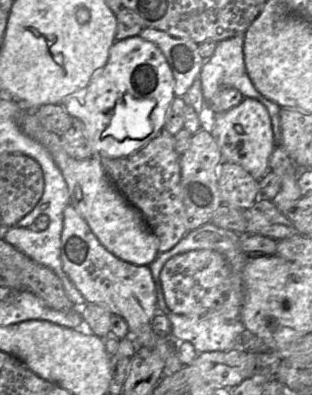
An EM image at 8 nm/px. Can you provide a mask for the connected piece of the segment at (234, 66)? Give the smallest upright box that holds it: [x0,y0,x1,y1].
[199,33,281,146]

